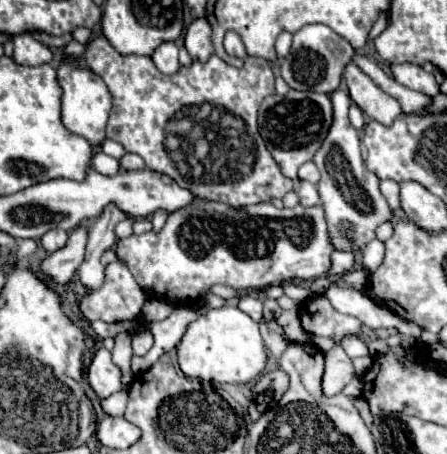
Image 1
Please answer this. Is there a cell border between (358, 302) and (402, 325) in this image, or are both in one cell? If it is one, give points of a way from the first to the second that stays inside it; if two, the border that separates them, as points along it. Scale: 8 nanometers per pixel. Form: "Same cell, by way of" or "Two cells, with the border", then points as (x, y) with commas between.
Same cell, by way of (380, 313)

